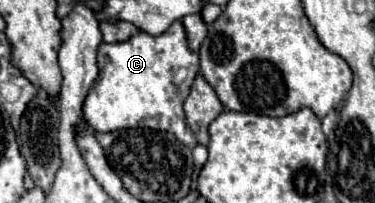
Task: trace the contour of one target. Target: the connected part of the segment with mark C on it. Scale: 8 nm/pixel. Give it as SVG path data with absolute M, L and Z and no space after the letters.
M174 21L162 35L138 31L122 43L102 43L98 47L98 77L94 79L84 105L82 117L98 133L148 127L170 131L188 147L196 145L194 133L186 127L182 103L190 93L190 83L200 71L198 55L188 49L182 21Z

